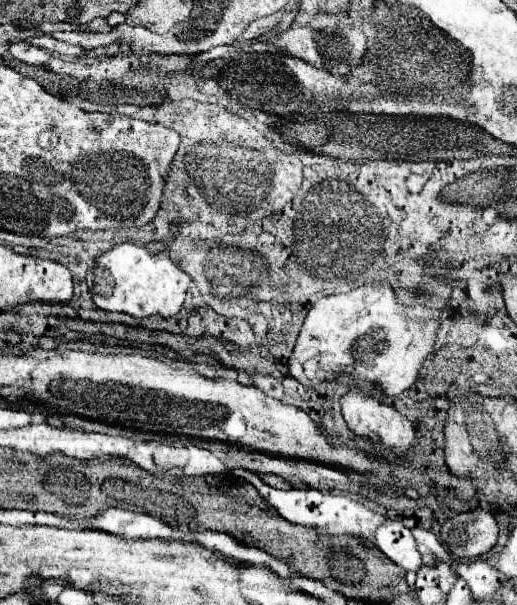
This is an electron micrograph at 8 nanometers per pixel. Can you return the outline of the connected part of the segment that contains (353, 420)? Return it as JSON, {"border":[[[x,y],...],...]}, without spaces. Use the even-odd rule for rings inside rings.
{"border":[[[354,388],[354,390],[348,390],[342,398],[340,398],[340,406],[342,406],[342,416],[348,424],[348,428],[354,432],[354,434],[360,434],[360,436],[366,436],[370,438],[372,442],[378,442],[378,444],[384,444],[386,448],[390,448],[394,454],[402,454],[406,452],[412,442],[414,442],[414,426],[408,418],[404,418],[394,406],[388,406],[384,402],[378,402],[376,398],[364,394],[360,388]]]}

